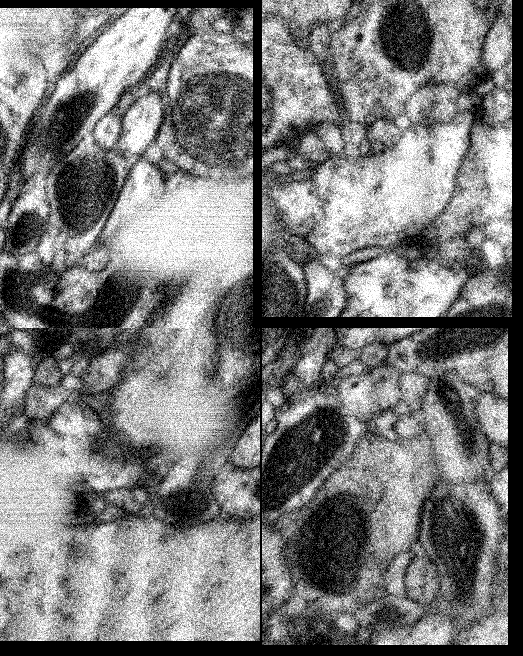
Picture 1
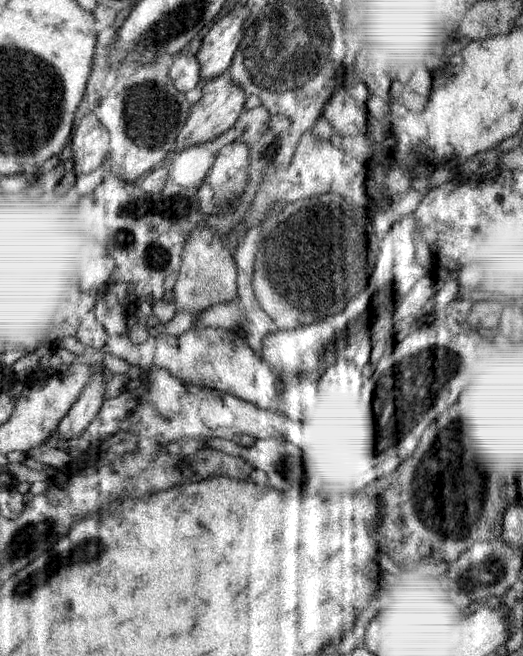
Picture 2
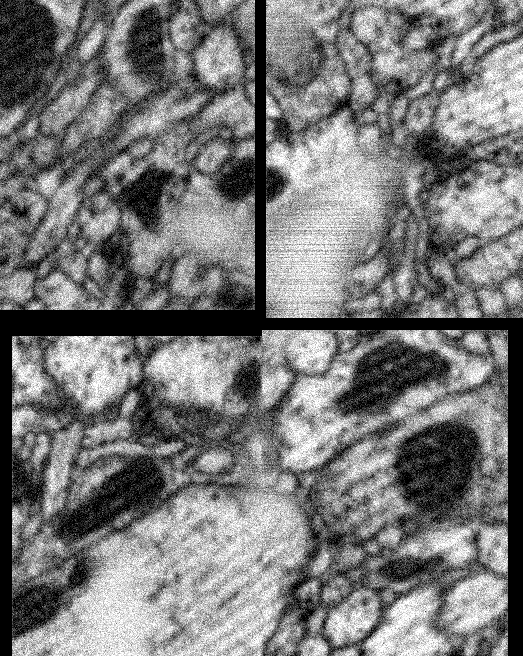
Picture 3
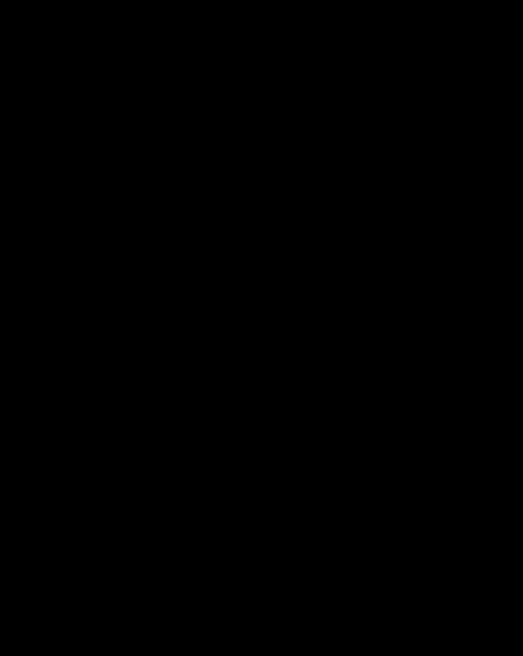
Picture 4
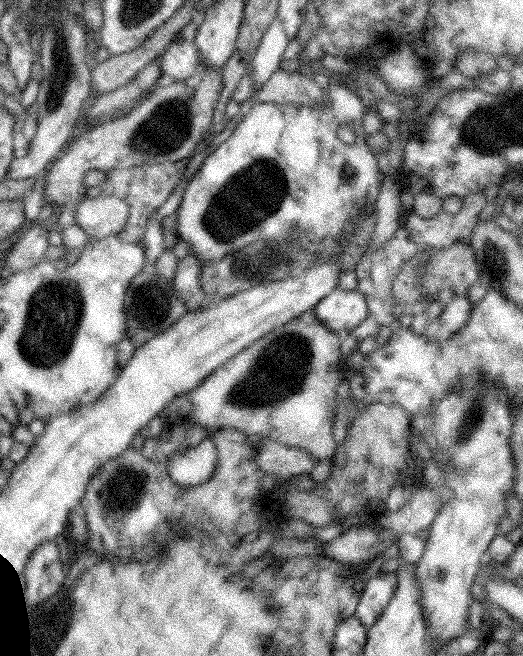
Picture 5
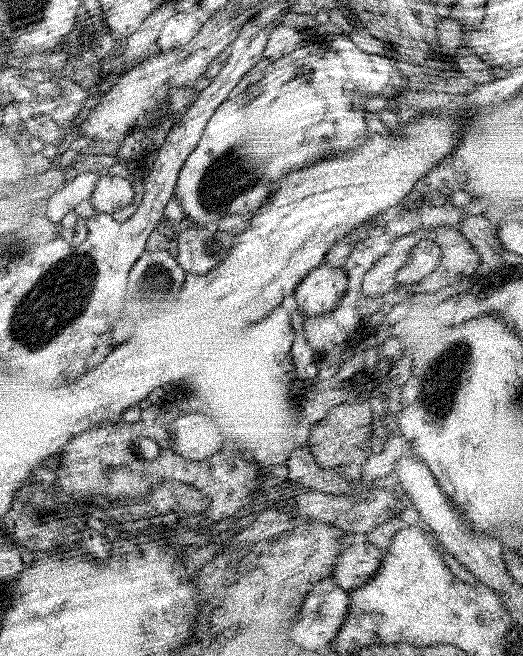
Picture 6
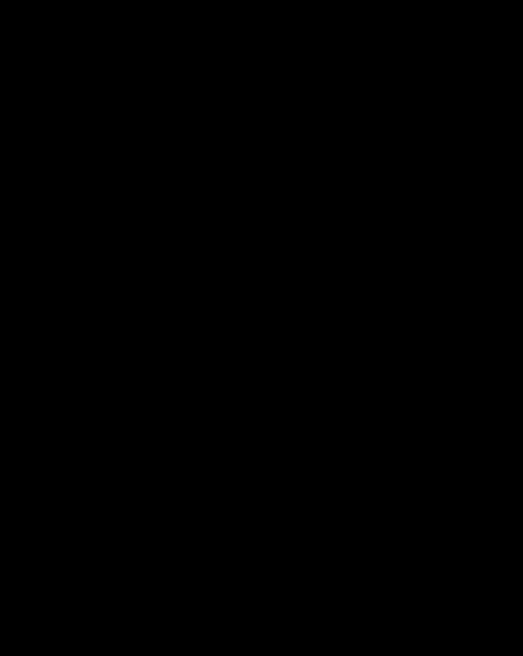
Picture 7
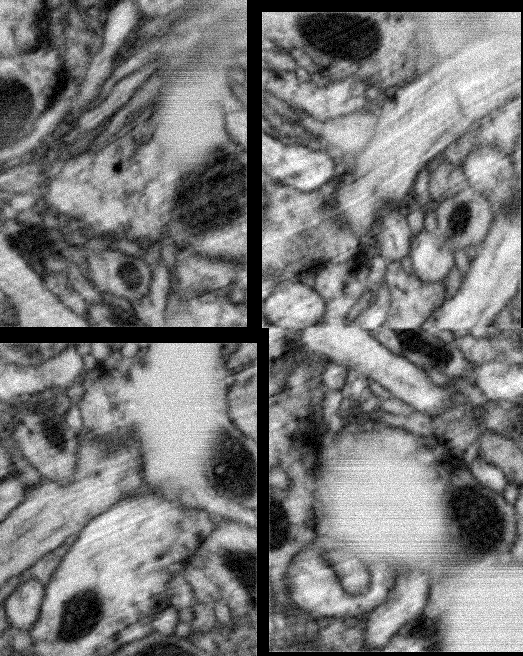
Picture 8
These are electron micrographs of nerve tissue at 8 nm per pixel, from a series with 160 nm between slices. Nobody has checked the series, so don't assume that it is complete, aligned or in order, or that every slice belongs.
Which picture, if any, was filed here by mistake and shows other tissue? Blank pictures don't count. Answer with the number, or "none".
none

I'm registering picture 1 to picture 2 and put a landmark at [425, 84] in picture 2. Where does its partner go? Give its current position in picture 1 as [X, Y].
[371, 159]

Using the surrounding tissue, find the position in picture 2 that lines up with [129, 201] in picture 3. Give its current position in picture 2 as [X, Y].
[135, 237]

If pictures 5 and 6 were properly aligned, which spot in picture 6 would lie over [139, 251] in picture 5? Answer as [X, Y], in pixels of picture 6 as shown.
[136, 233]

